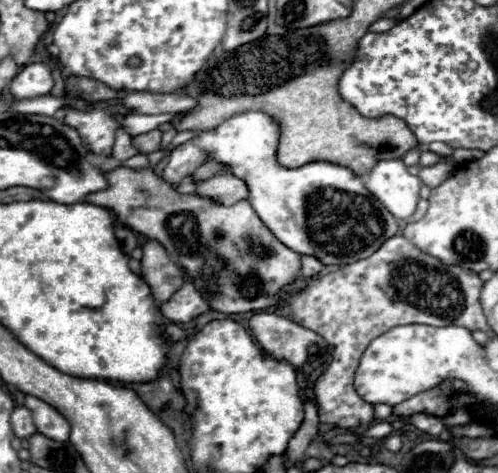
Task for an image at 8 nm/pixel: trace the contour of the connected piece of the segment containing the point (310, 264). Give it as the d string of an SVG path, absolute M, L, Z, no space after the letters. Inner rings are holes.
M303 257L303 269L301 269L301 273L305 275L305 277L315 277L315 275L319 275L321 273L321 269L323 269L323 263L319 261L319 259L315 259L315 257Z

